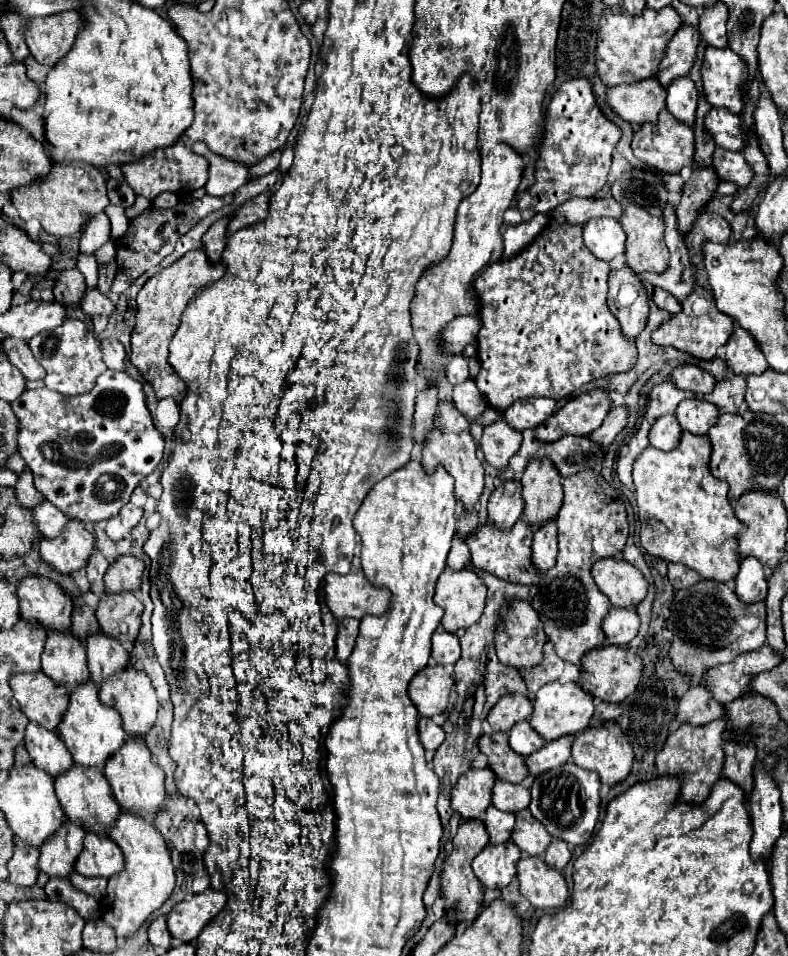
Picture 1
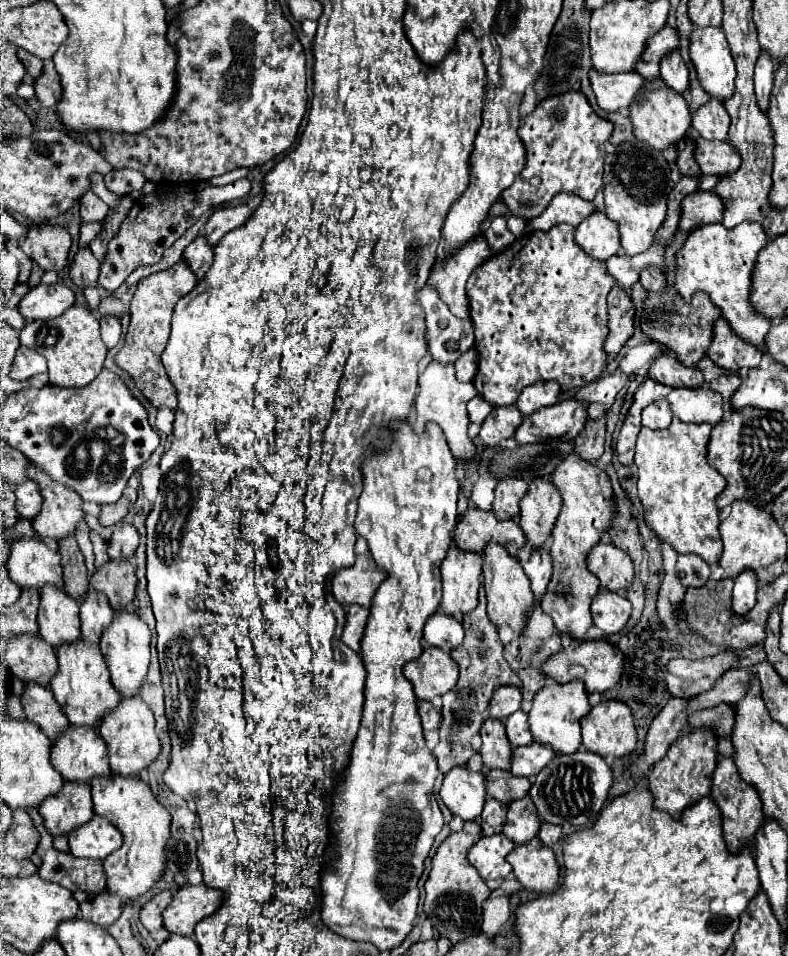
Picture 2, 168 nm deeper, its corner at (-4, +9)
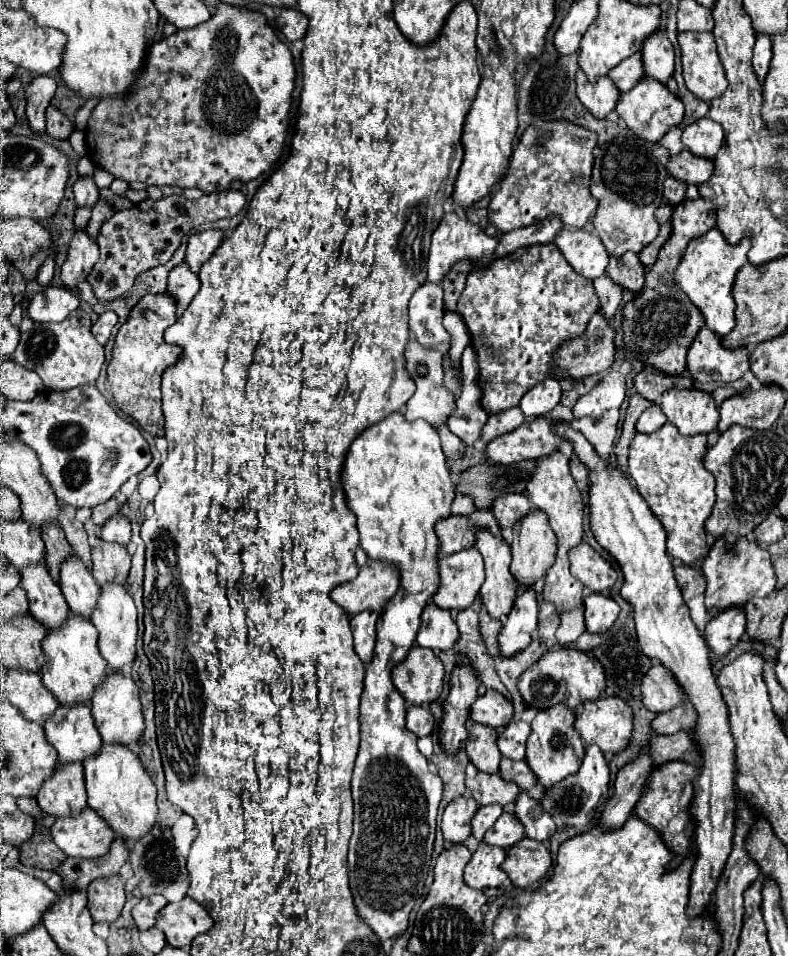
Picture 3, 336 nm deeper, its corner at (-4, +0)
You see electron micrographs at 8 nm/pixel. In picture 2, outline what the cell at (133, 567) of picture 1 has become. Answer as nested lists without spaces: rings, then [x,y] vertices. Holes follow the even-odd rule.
[[[116,525],[108,541],[108,555],[112,559],[130,559],[138,547],[138,531],[132,525]]]

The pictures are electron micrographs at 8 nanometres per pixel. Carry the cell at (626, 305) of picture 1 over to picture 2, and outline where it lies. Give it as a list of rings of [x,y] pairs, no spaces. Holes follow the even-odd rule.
[[[612,287],[608,293],[608,337],[604,341],[604,351],[608,355],[618,355],[624,343],[634,333],[634,305],[626,291]]]

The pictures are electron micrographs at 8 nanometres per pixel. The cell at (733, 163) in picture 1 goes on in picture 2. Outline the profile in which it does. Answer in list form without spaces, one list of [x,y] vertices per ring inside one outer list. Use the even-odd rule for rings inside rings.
[[[698,137],[694,161],[698,163],[702,175],[724,175],[724,171],[736,171],[740,155],[736,155],[726,141],[706,141]]]

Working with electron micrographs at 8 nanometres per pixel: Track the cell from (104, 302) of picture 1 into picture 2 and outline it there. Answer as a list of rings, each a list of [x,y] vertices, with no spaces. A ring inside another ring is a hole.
[[[80,247],[74,261],[68,267],[68,275],[72,283],[78,285],[80,289],[94,287],[98,273],[100,273],[100,261],[92,255],[90,247]]]

